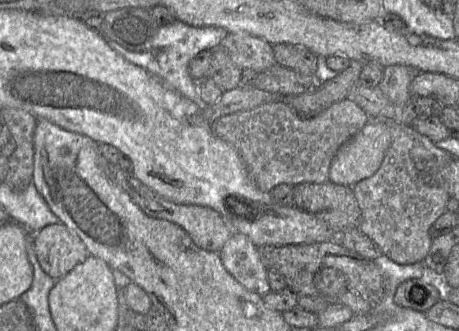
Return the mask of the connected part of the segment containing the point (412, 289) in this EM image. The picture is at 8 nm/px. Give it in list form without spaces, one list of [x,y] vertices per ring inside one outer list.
[[[421,278],[402,282],[396,289],[396,305],[425,312],[441,300],[439,291]]]

